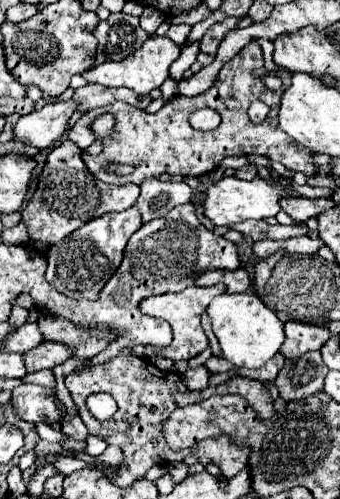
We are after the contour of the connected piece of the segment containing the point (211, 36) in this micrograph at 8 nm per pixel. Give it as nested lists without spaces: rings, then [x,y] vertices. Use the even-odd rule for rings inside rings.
[[[226,18],[226,20],[214,24],[214,26],[202,36],[200,50],[206,52],[206,54],[216,54],[220,42],[224,40],[224,36],[226,36],[230,30],[234,30],[234,26],[236,26],[238,20],[240,20],[240,18]]]

